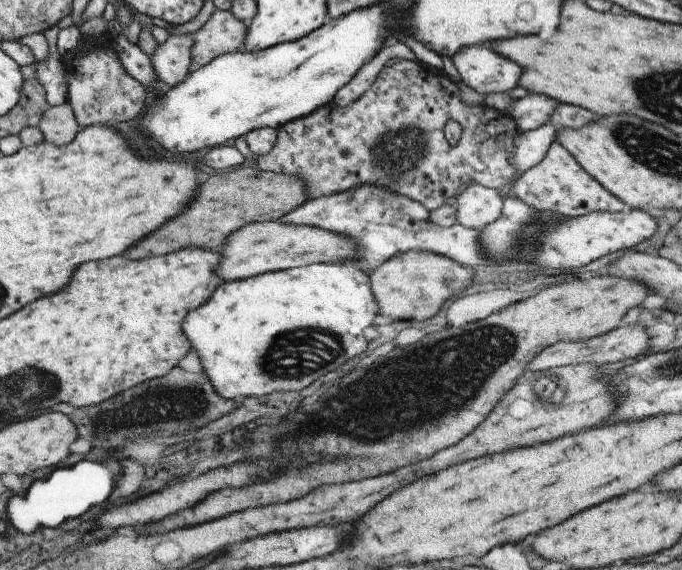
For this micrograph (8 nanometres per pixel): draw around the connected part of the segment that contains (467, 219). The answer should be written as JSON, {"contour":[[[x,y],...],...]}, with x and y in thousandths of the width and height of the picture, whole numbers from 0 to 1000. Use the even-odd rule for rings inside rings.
{"contour":[[[699,321],[685,323],[661,356],[669,365],[669,389],[685,400],[707,402],[735,379],[735,337]]]}

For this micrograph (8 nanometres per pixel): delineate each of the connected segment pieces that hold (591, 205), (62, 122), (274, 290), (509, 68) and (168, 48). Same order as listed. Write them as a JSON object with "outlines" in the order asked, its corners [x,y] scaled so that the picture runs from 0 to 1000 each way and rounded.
{"outlines":[[[[817,247],[806,253],[795,281],[767,300],[748,328],[758,349],[764,349],[784,370],[814,370],[823,379],[848,381],[864,374],[906,374],[918,367],[903,344],[890,337]]],[[[101,179],[69,193],[60,209],[57,225],[63,230],[66,246],[84,256],[104,253],[120,228]]],[[[503,460],[465,461],[446,468],[390,477],[389,481],[359,488],[359,491],[350,491],[350,495],[330,493],[330,498],[324,498],[295,540],[289,540],[289,544],[283,544],[271,554],[265,575],[268,575],[271,589],[277,593],[283,614],[295,625],[296,651],[301,649],[299,660],[305,663],[305,668],[311,674],[311,682],[315,682],[323,696],[340,700],[348,698],[348,695],[386,695],[386,691],[397,691],[397,688],[411,684],[441,684],[450,674],[456,674],[459,667],[465,667],[468,656],[474,660],[477,653],[491,649],[491,642],[497,646],[512,628],[518,628],[523,621],[529,625],[535,618],[541,598],[532,589],[532,579],[545,570],[547,554],[554,551],[554,533],[551,523],[545,518],[540,491],[540,479],[523,470],[518,461]]],[[[714,81],[676,84],[660,107],[676,144],[702,165],[749,158],[760,151],[764,133],[764,119],[755,109],[714,88]]],[[[277,61],[246,63],[239,77],[230,77],[224,98],[218,100],[239,156],[255,153],[274,137],[280,123],[280,74]]]]}

